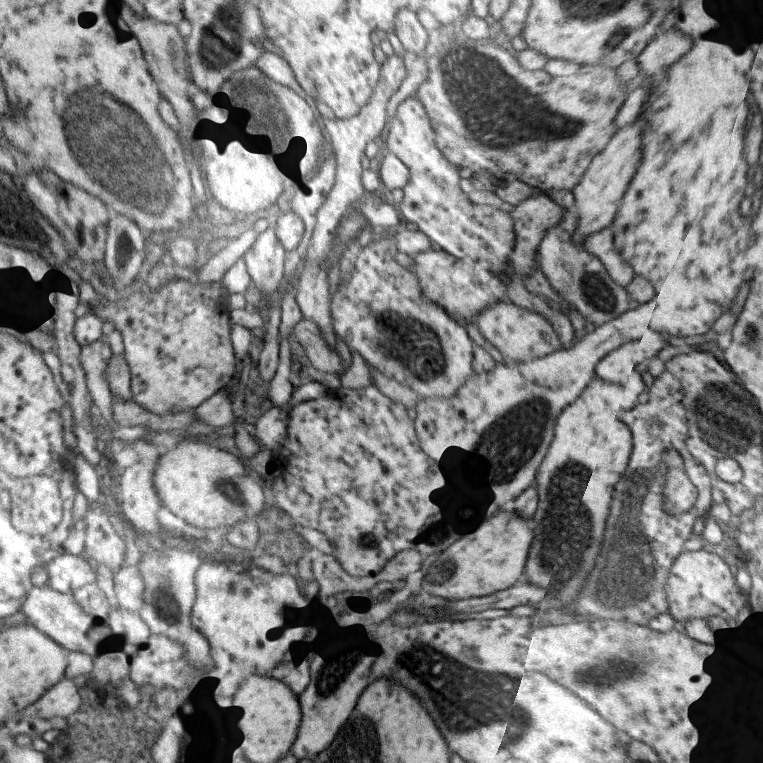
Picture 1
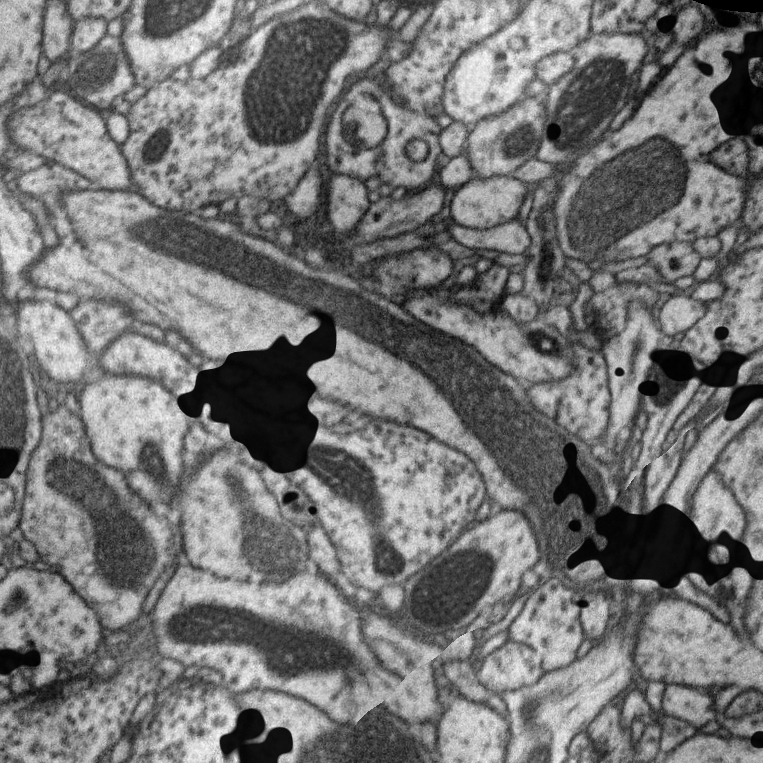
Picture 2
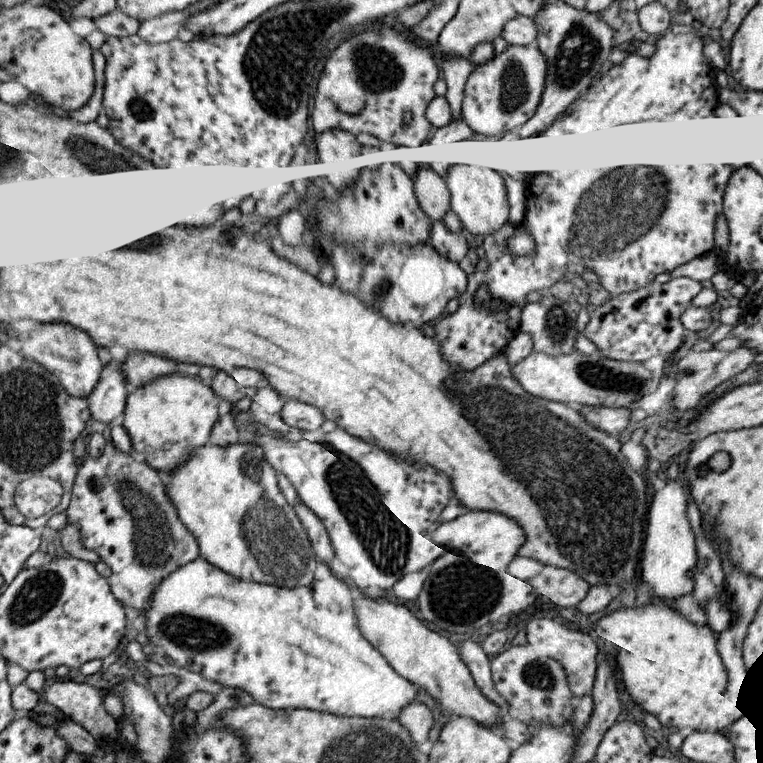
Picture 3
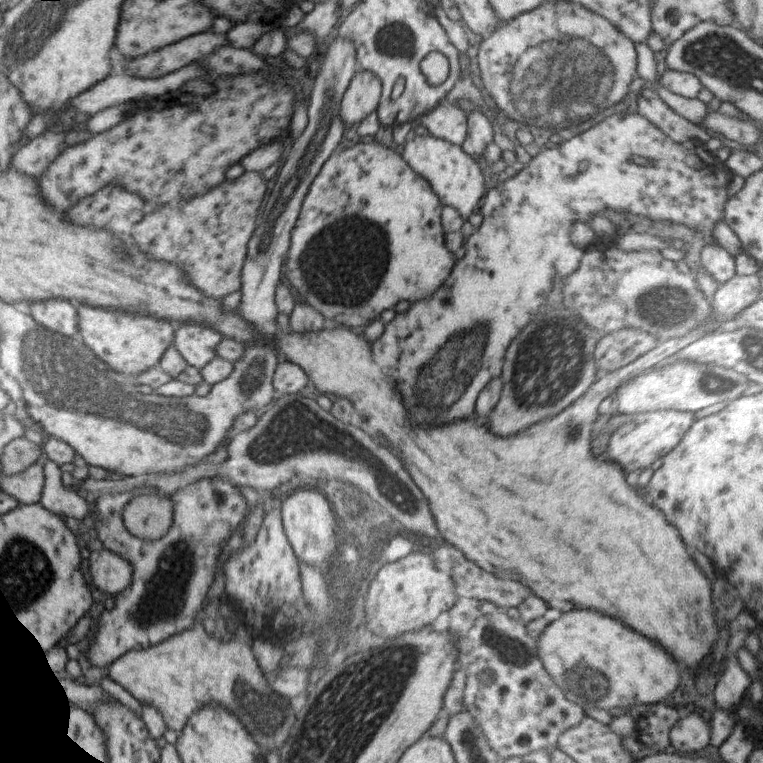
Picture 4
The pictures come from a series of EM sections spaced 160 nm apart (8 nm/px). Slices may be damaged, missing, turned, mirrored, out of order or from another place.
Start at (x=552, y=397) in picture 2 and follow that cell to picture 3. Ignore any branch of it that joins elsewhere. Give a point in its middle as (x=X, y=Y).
(x=614, y=420)

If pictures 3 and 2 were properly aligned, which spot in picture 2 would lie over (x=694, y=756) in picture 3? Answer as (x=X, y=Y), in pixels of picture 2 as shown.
(x=662, y=712)

